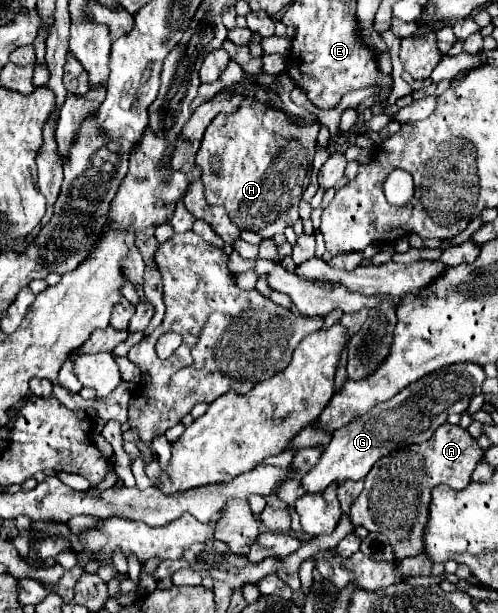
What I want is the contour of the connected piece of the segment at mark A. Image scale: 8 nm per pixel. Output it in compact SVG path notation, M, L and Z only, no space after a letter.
M442 424L428 442L398 448L394 454L388 454L374 464L374 470L370 470L364 480L366 484L362 494L350 508L352 524L364 526L368 532L388 536L396 560L418 556L424 548L422 532L428 518L432 488L438 484L448 484L454 490L464 490L472 482L472 472L480 464L482 456L482 448L466 428Z

